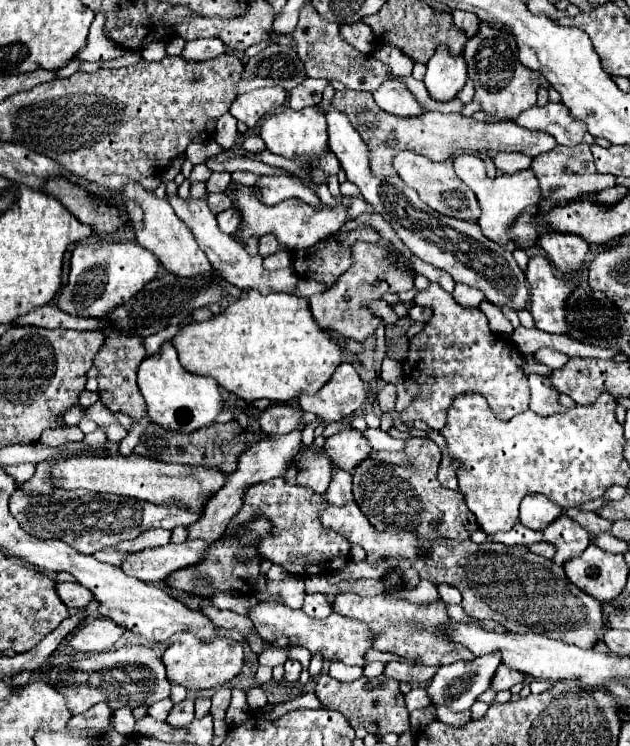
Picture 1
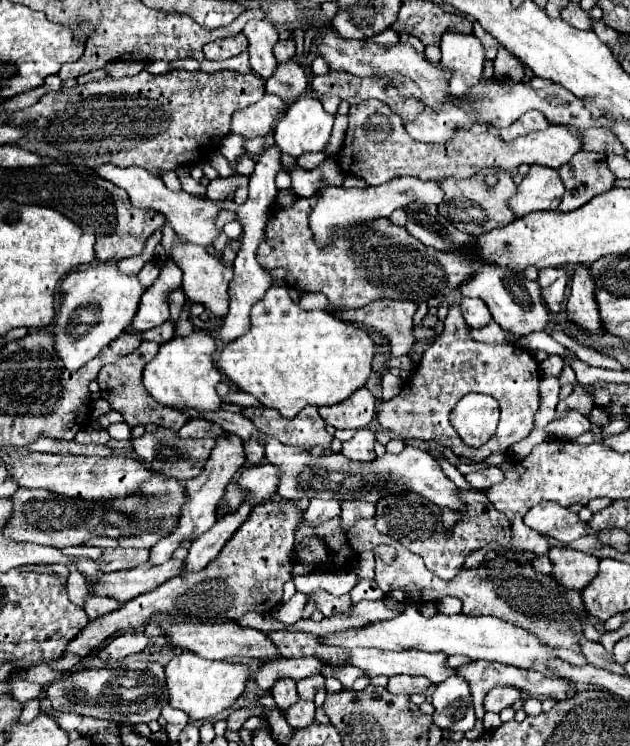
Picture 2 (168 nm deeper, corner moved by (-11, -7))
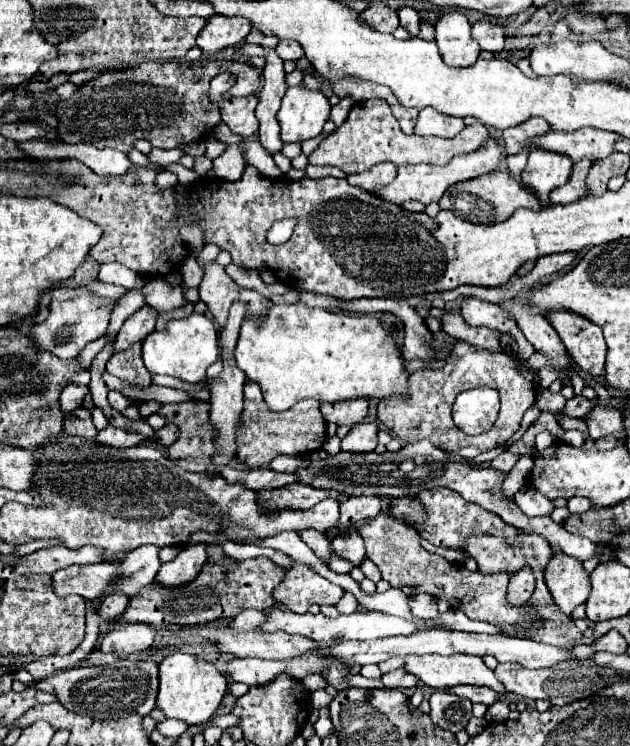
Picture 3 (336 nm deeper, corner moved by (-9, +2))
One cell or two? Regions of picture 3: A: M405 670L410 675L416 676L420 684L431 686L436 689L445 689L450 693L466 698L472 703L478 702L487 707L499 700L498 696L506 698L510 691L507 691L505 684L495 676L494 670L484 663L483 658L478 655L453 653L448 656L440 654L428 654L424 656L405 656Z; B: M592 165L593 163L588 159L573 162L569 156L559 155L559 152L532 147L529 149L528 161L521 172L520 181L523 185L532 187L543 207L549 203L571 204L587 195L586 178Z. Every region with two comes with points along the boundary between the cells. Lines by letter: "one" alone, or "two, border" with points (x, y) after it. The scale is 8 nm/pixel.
A: two, border (446, 689), (456, 684), (483, 685), (492, 688), (499, 694)
B: two, border (575, 162), (565, 183), (556, 187), (548, 195), (550, 202)

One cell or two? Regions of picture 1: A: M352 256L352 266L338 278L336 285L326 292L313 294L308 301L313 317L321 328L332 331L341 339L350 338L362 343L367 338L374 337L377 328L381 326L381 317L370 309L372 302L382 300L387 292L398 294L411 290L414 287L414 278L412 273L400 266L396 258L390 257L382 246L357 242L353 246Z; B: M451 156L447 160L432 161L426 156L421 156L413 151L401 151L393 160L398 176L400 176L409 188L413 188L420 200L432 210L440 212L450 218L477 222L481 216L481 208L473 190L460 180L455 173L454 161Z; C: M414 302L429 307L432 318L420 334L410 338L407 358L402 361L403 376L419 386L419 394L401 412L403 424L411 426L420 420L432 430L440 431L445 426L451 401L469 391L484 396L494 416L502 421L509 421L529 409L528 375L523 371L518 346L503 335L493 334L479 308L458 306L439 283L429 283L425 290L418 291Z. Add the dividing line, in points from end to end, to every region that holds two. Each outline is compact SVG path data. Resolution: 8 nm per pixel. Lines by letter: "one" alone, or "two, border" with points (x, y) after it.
A: one
B: one
C: one

